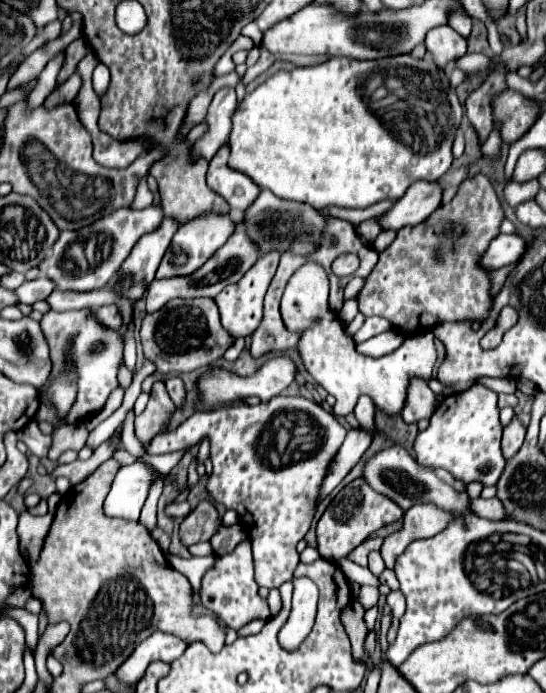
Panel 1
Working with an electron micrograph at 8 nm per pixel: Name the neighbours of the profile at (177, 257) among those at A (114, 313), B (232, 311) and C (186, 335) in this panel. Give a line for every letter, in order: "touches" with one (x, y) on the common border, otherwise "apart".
A: apart
B: apart
C: apart

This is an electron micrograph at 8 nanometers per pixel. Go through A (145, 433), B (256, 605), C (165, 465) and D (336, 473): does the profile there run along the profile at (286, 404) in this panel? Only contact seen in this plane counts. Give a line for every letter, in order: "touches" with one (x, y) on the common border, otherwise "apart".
A: touches (154, 434)
B: touches (253, 561)
C: touches (166, 452)
D: touches (327, 466)

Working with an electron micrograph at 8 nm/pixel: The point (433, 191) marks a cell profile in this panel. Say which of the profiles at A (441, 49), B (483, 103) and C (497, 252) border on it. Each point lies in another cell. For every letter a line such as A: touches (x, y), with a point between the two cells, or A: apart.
A: apart
B: apart
C: apart

